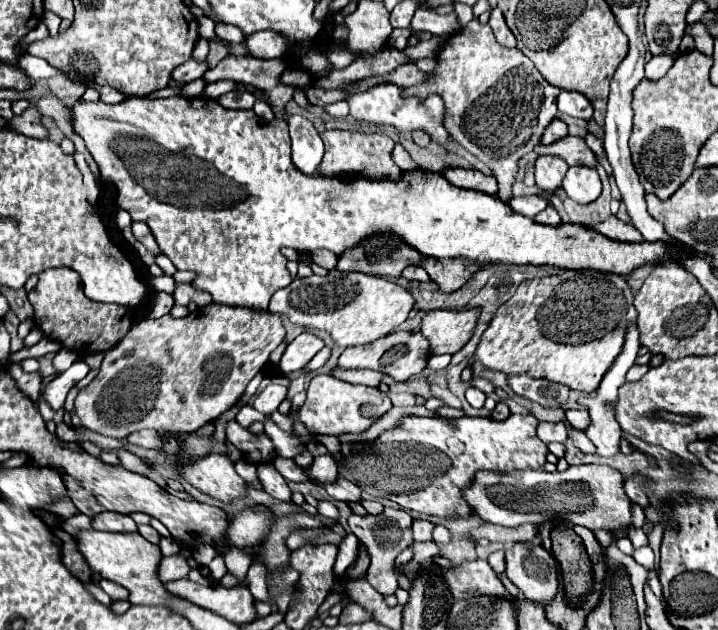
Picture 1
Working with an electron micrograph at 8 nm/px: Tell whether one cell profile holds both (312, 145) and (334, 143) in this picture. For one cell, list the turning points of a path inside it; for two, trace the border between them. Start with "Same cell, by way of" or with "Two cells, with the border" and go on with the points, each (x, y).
Two cells, with the border (318, 174), (318, 168), (321, 164), (324, 155), (324, 143), (321, 139), (320, 134)

